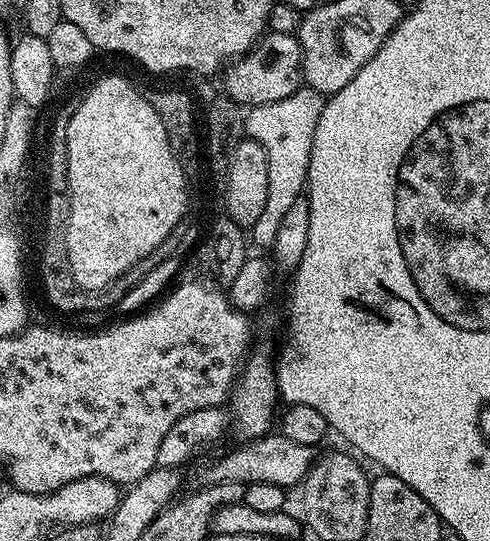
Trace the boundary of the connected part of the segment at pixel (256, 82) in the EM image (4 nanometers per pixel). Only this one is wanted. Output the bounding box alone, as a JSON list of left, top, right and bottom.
[224,31,303,107]

